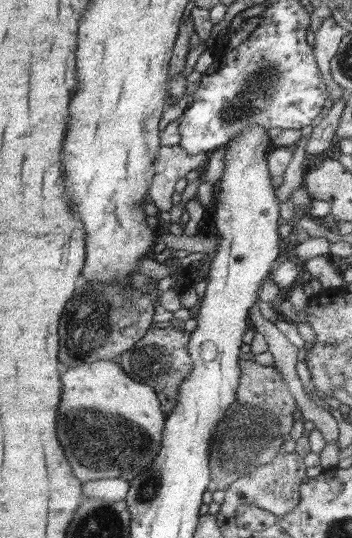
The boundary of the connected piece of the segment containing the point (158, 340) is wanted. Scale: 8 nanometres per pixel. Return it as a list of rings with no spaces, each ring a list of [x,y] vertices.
[[[169,324],[154,325],[136,346],[119,356],[117,362],[133,379],[156,388],[162,403],[161,407],[171,414],[173,408],[177,406],[182,381],[194,369],[194,359],[189,355],[188,345],[189,333],[182,328]]]

